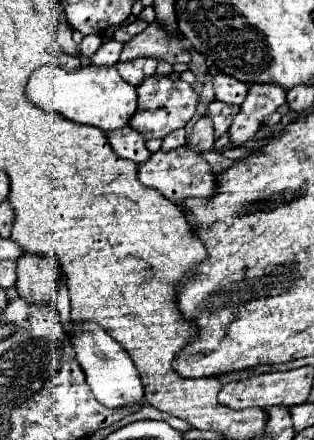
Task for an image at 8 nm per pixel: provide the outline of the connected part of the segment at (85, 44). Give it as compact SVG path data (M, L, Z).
M90 34L90 36L84 36L84 40L80 42L80 52L84 54L84 56L92 56L96 50L98 50L98 46L102 44L102 38L98 36L98 34Z

